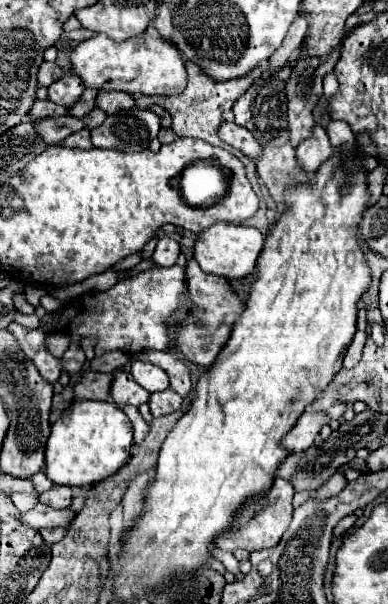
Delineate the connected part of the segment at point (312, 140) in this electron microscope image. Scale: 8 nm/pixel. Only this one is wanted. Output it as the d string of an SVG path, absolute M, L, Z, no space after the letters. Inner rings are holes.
M315 122L311 136L297 146L297 162L305 172L315 172L317 166L331 156L331 142L325 126Z

